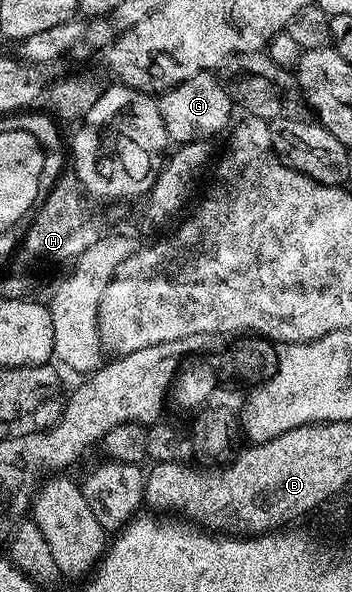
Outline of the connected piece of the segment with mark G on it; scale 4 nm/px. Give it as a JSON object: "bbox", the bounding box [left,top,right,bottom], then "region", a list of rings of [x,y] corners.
{"bbox":[157,72,236,144],"region":[[[214,72],[197,74],[176,84],[171,90],[161,91],[157,104],[160,108],[160,120],[164,120],[167,139],[174,144],[213,139],[213,134],[220,133],[222,129],[225,131],[231,125],[230,113],[236,110],[236,103],[223,79]]]}

